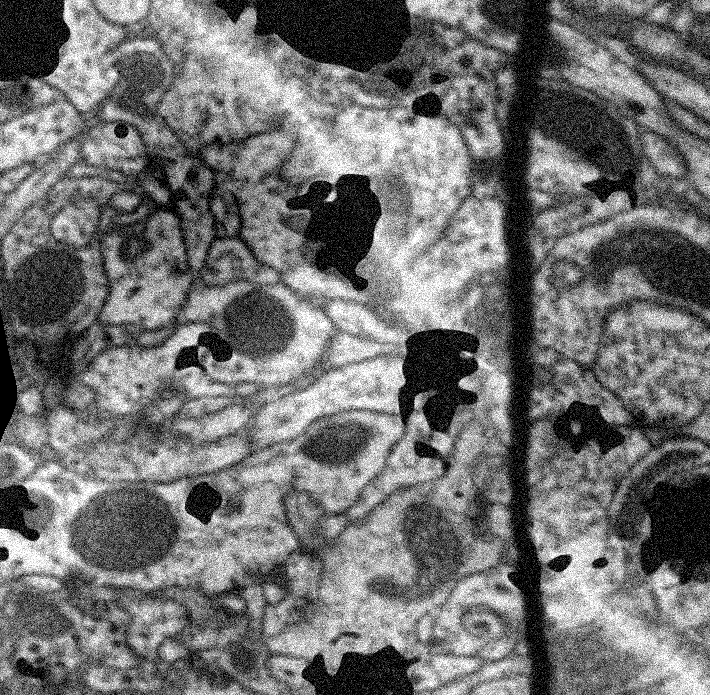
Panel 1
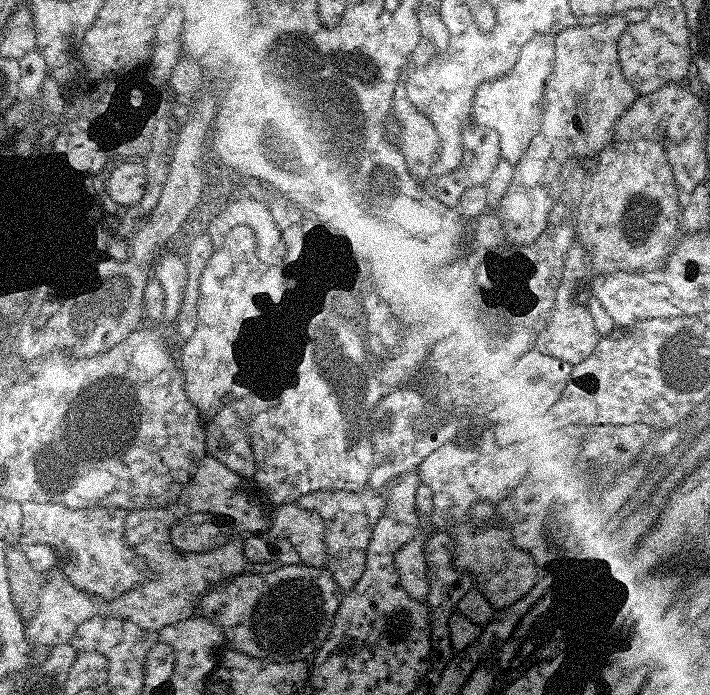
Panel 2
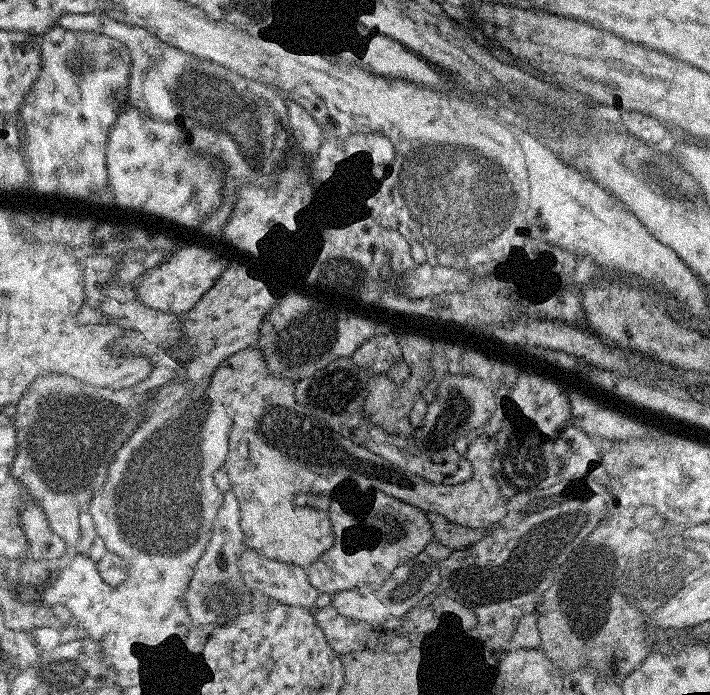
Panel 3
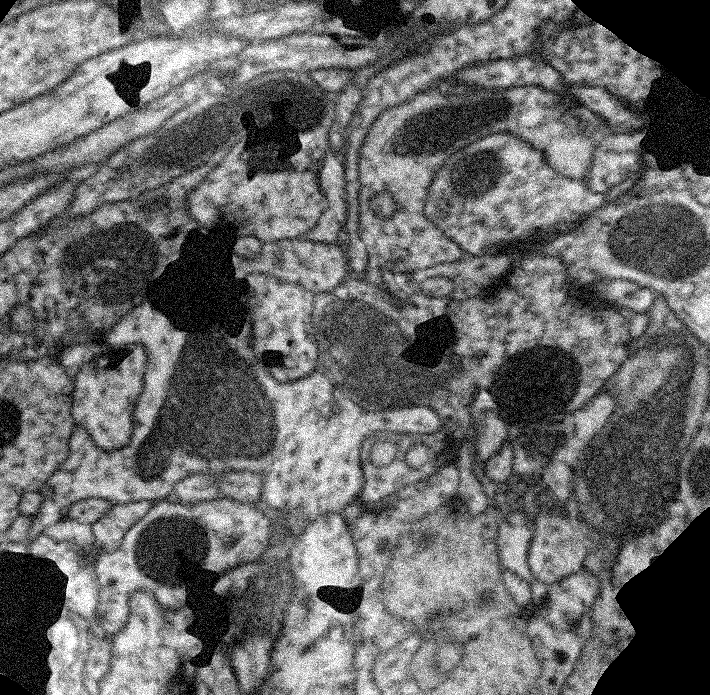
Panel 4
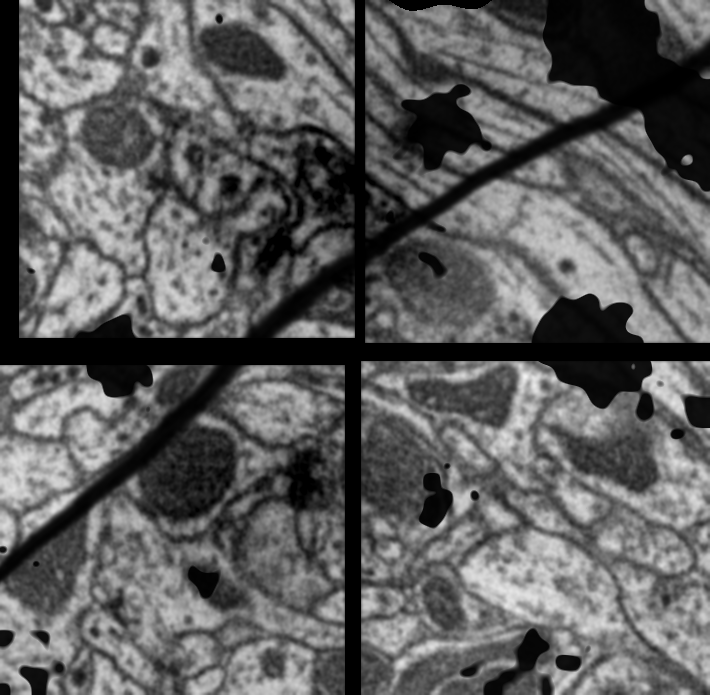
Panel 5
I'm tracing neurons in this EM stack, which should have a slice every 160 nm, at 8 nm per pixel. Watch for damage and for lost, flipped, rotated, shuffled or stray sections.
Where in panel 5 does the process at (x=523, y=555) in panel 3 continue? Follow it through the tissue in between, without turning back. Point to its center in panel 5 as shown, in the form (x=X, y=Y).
(x=444, y=689)

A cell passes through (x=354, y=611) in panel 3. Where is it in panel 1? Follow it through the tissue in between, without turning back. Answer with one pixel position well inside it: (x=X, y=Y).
(x=502, y=588)

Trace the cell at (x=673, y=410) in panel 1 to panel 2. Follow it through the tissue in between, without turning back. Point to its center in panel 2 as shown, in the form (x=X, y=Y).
(x=286, y=615)

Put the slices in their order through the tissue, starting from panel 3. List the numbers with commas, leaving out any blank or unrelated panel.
3, 5, 1, 4, 2

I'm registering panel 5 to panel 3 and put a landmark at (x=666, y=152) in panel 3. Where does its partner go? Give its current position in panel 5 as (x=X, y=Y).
(x=661, y=288)

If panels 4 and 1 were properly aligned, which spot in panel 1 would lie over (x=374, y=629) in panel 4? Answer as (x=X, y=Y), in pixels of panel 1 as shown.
(x=334, y=530)

